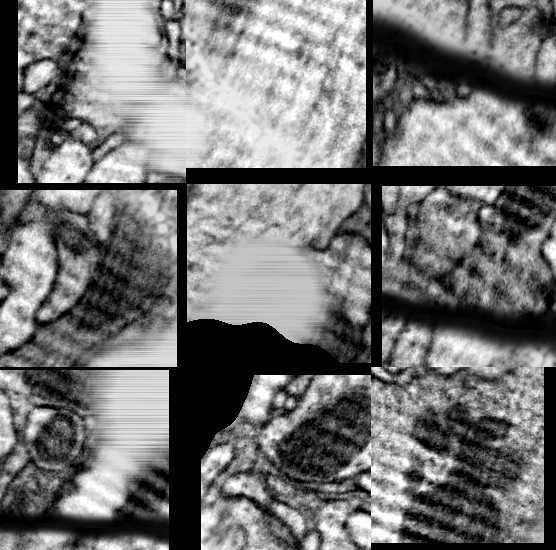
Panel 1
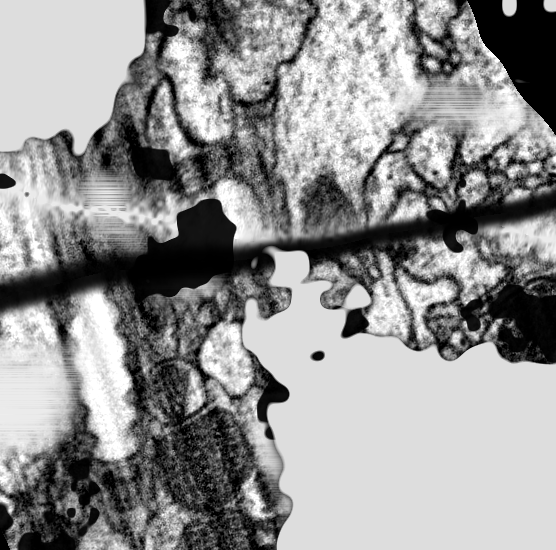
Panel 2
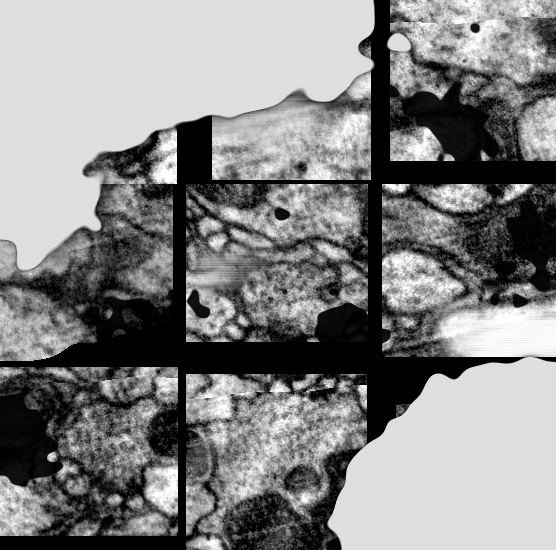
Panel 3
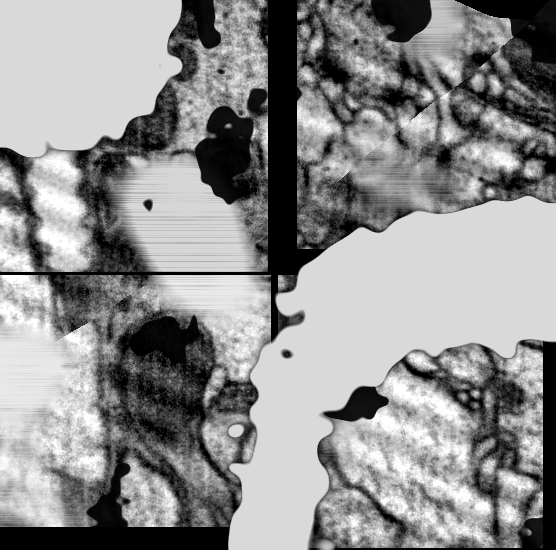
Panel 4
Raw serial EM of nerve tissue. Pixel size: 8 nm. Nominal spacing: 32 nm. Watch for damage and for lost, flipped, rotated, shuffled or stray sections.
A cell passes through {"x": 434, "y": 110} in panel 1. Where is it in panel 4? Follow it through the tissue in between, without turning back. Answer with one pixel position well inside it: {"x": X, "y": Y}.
{"x": 401, "y": 436}

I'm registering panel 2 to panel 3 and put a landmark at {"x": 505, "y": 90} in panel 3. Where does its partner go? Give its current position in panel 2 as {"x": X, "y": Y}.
{"x": 261, "y": 163}

